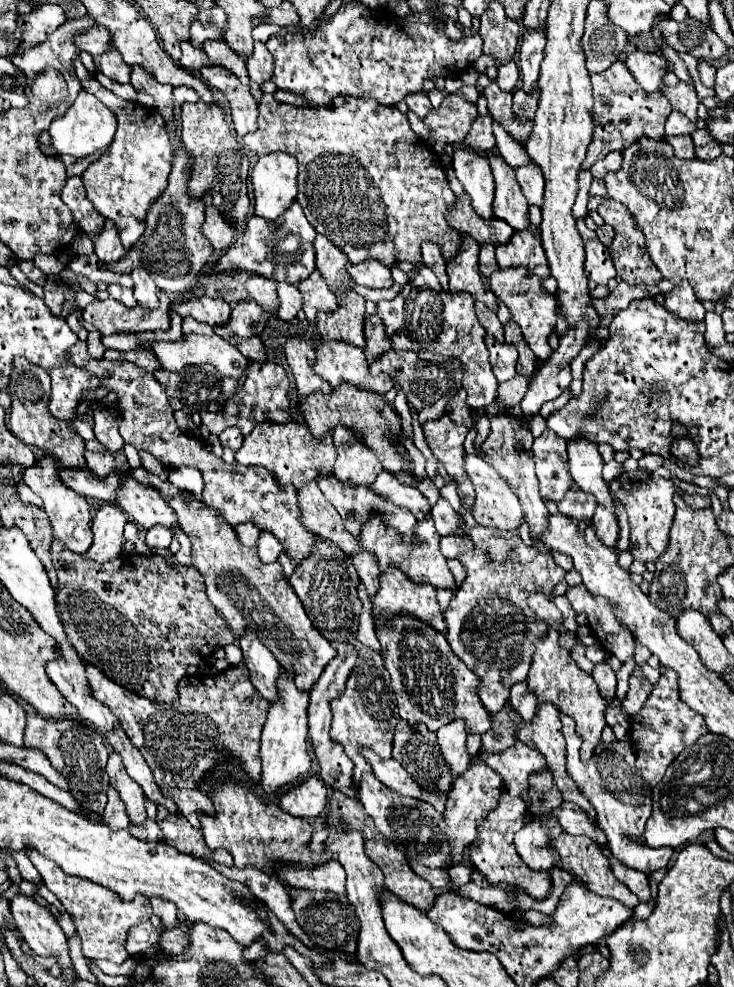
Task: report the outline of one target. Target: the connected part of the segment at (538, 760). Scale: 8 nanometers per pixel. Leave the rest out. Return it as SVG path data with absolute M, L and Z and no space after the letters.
M520 741L500 753L486 755L480 749L478 755L490 769L494 769L504 779L508 793L520 795L522 799L526 799L526 779L530 771L540 771L542 767L546 767L546 759L542 759L542 753Z

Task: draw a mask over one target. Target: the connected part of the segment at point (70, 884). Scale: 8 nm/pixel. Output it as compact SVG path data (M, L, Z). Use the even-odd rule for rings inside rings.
M30 849L26 851L32 865L44 879L44 885L60 899L64 909L74 917L74 925L78 927L78 935L82 939L82 951L88 959L110 959L114 963L124 963L130 955L126 951L126 937L132 925L140 921L148 921L152 915L152 907L144 895L136 895L132 901L124 901L114 891L106 887L98 887L90 883L90 879L66 875L54 861L46 859L42 853Z

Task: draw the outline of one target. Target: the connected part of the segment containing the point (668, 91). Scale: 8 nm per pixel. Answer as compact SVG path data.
M678 83L676 87L664 87L662 93L668 97L668 101L672 103L672 109L684 113L688 119L696 121L696 107L698 107L698 97L694 87L686 85L686 83Z

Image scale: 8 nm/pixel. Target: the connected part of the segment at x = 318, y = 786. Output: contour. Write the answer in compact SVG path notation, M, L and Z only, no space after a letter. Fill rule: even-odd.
M310 775L300 785L280 797L280 807L302 819L316 819L328 801L328 789L318 775Z

